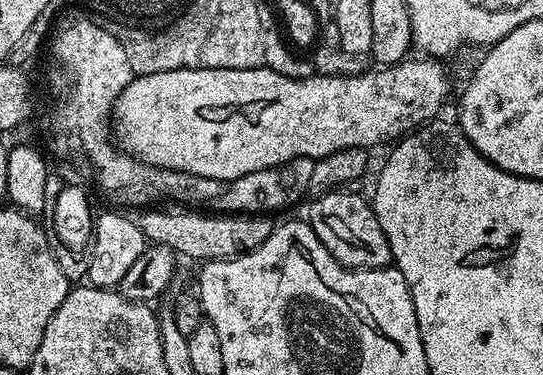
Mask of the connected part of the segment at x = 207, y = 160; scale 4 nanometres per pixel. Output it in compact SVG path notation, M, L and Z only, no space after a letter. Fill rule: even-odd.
M409 57L402 63L351 76L313 73L301 79L291 79L265 65L250 69L191 67L137 75L130 79L116 99L114 135L119 146L141 163L217 181L231 181L255 171L269 171L271 167L280 167L293 159L317 161L351 147L372 149L375 143L399 140L439 116L436 114L448 95L448 71L440 64L443 62L435 58L416 58L420 59Z

